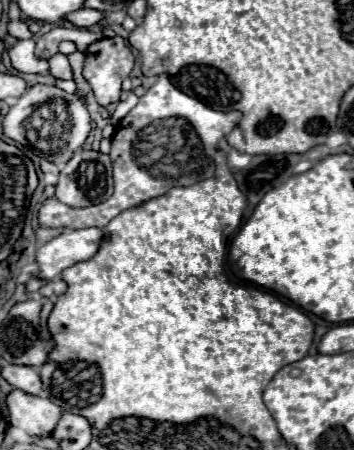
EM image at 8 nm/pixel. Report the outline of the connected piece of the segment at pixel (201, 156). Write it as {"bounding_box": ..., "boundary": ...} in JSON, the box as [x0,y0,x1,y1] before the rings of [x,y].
{"bounding_box":[38,74,240,228],"boundary":[[[168,74],[158,80],[138,98],[138,104],[120,120],[112,136],[110,160],[114,168],[114,194],[100,204],[72,208],[56,198],[46,198],[38,210],[42,228],[104,228],[122,210],[138,206],[150,198],[166,194],[174,186],[192,186],[214,176],[214,152],[218,140],[224,138],[240,120],[240,112],[218,112],[200,100],[178,90]]]}

